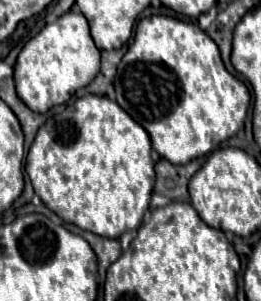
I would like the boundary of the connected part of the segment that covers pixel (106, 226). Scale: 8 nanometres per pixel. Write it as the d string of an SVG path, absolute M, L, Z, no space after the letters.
M85 95L67 105L63 113L47 119L41 131L37 131L37 139L27 153L25 171L35 193L51 211L55 211L65 223L73 223L79 229L101 237L119 237L135 231L149 211L155 185L149 133L105 95Z

